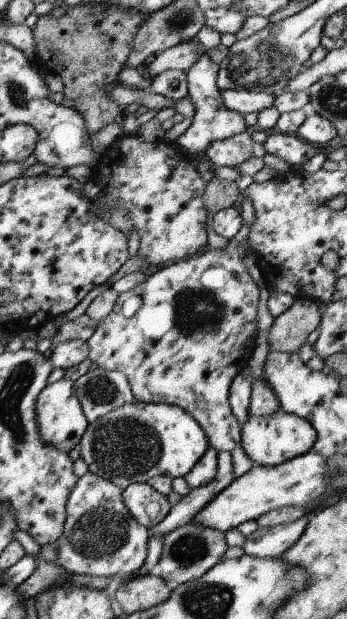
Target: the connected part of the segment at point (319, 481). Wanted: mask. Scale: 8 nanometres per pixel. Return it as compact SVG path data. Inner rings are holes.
M312 450L276 466L254 464L246 474L234 479L210 502L205 503L204 508L188 522L224 533L243 522L256 520L270 510L286 508L286 506L305 508L326 490L330 482L330 476L326 476L326 470L328 466L324 457Z

